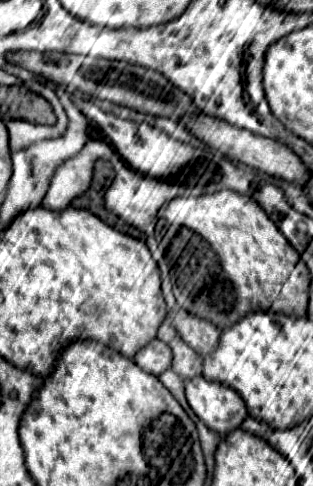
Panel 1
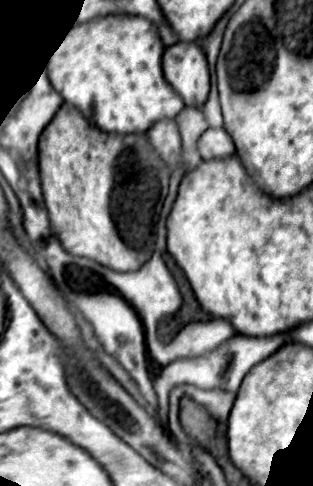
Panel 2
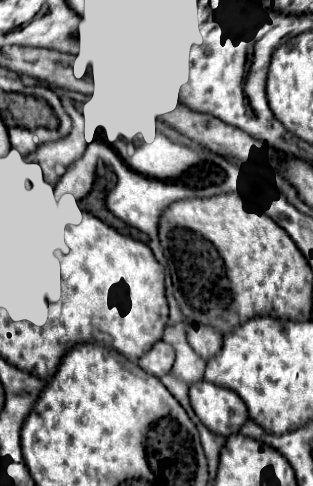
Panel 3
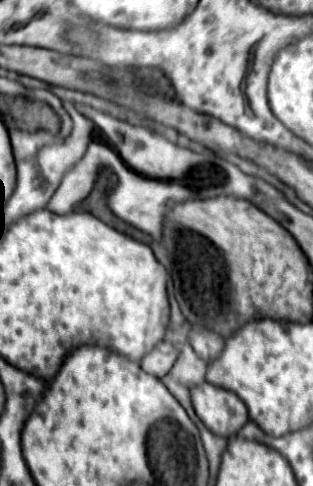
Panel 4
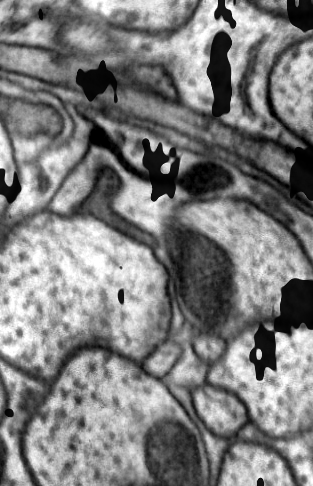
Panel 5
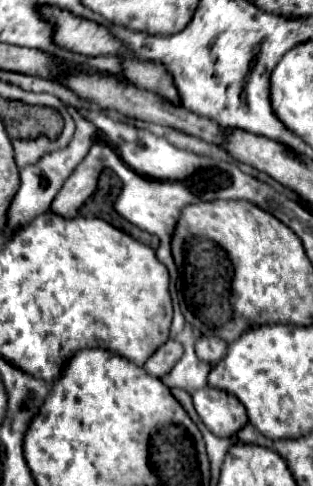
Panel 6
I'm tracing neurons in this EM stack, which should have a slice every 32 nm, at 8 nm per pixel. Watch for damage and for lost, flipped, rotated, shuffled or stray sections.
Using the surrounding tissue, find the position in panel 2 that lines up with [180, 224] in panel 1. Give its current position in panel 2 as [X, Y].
[127, 247]

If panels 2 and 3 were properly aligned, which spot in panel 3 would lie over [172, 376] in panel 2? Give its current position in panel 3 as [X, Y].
[76, 136]

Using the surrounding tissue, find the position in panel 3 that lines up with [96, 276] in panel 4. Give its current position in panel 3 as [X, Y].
[96, 276]

